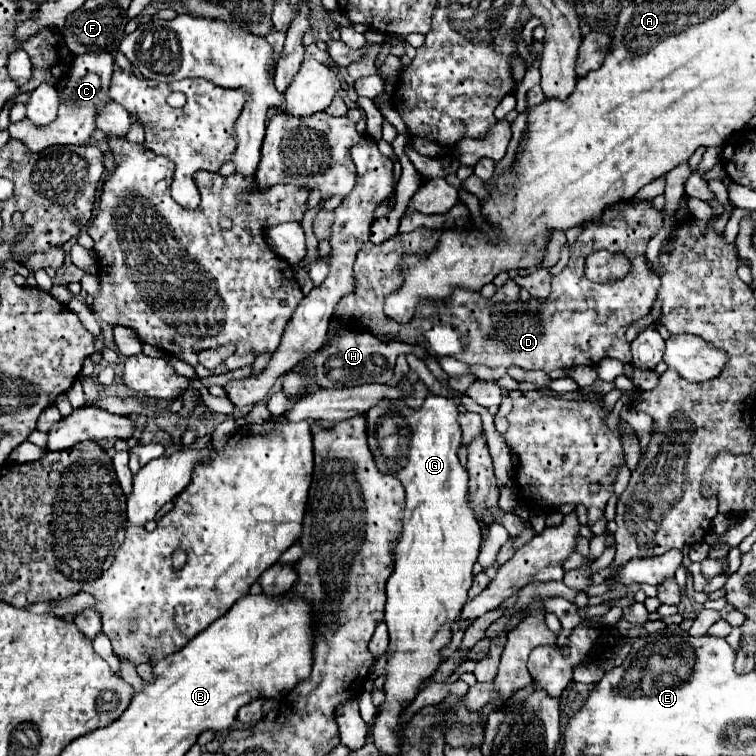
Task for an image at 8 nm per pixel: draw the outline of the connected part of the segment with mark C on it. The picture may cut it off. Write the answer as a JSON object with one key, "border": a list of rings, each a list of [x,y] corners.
{"border":[[[110,52],[76,56],[72,62],[72,68],[70,68],[70,76],[66,80],[66,84],[60,88],[60,110],[58,110],[56,120],[48,126],[36,126],[27,118],[20,122],[10,123],[8,126],[10,138],[22,140],[32,152],[40,152],[40,150],[44,150],[48,146],[56,146],[56,144],[86,146],[90,142],[90,136],[96,130],[98,110],[110,102],[108,88],[110,88],[112,74],[114,74],[114,56]]]}

